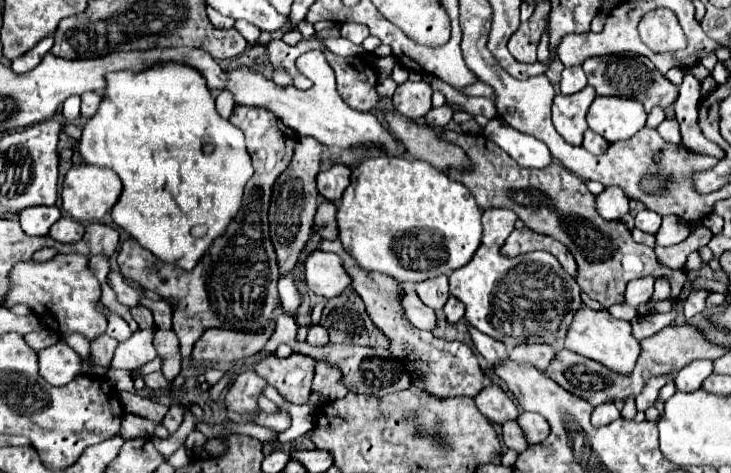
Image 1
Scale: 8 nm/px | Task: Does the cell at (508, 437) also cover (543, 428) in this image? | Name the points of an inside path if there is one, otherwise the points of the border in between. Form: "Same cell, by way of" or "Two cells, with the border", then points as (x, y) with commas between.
Two cells, with the border (517, 420), (517, 423), (521, 425), (523, 431), (525, 431), (526, 440), (529, 441), (530, 444)

